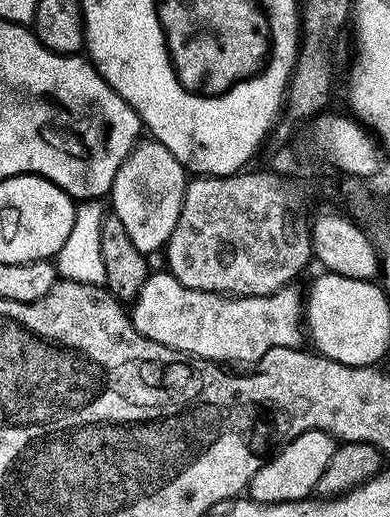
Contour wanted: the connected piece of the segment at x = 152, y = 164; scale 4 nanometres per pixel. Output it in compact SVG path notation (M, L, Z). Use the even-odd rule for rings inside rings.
M153 139L138 142L121 164L108 194L112 199L110 207L127 229L137 250L152 255L166 245L179 219L187 180L188 171L163 144Z

